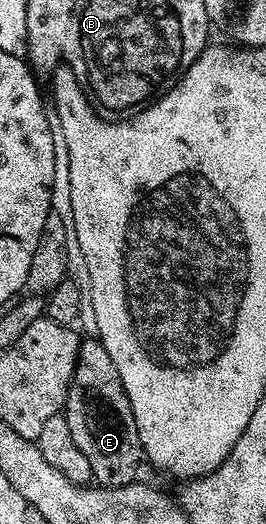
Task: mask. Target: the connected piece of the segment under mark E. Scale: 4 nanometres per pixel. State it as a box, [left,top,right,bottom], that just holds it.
[65,339,143,486]

